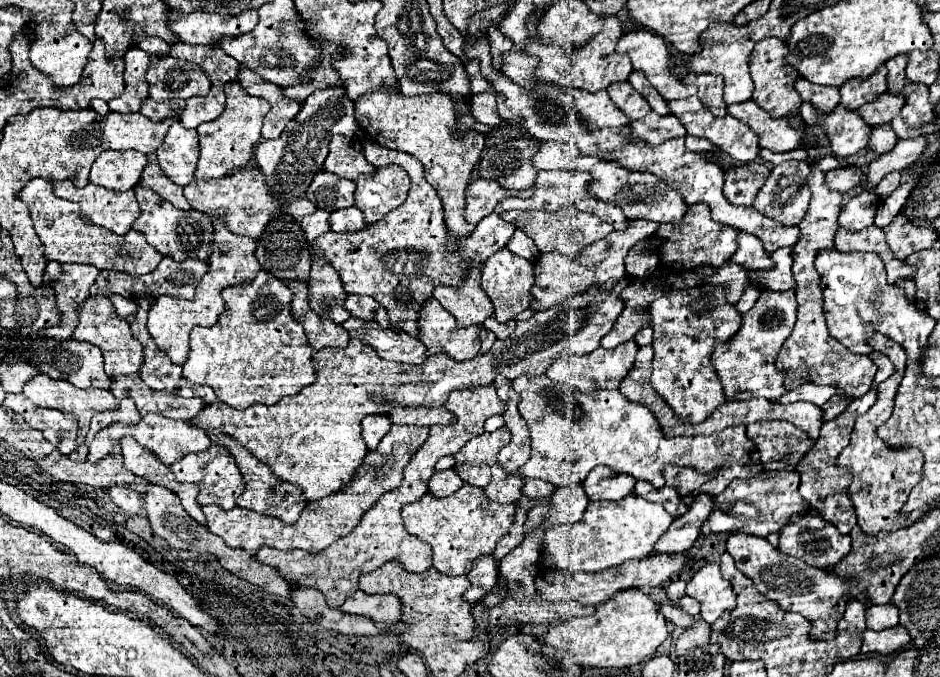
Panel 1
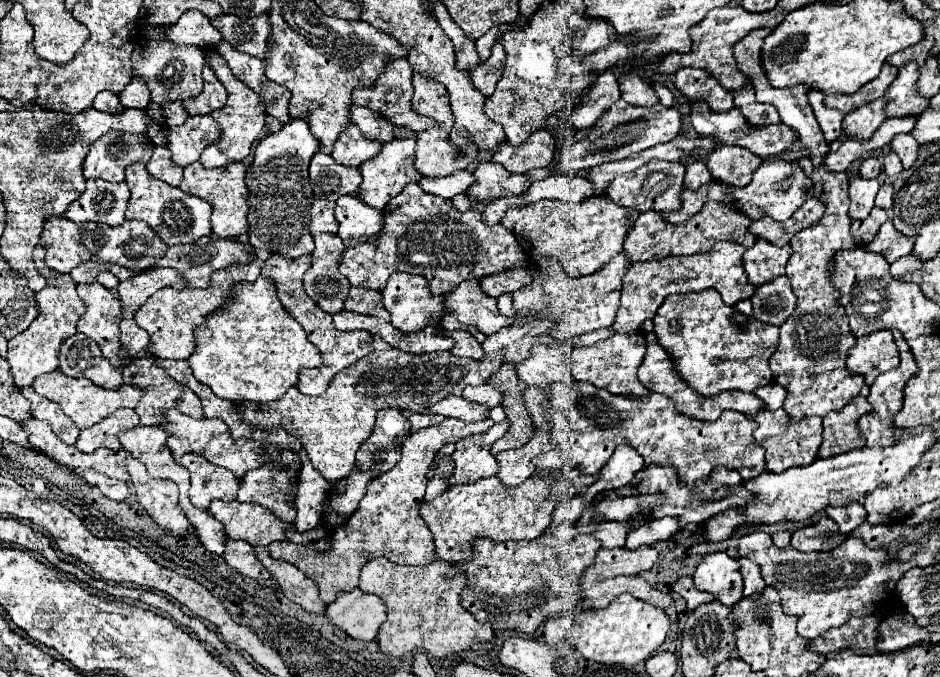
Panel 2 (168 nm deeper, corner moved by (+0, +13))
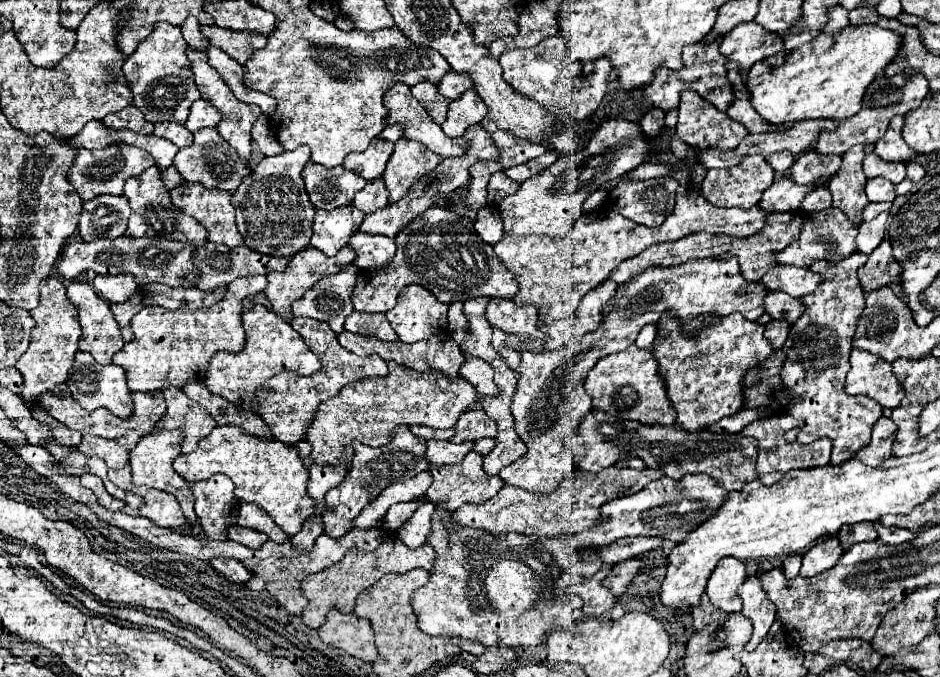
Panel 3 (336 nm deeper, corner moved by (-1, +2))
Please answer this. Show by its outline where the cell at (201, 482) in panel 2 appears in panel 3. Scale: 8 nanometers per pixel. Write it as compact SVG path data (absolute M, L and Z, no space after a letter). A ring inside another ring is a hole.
M214 475L204 481L190 483L196 499L196 515L208 539L224 541L228 527L236 523L240 503L234 499L234 483L226 475Z

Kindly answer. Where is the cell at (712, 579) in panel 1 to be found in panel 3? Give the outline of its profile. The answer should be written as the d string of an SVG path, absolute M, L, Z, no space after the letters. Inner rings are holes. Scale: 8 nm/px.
M724 557L712 571L706 595L710 603L726 613L738 613L740 611L740 597L738 587L746 579L746 563L734 557Z

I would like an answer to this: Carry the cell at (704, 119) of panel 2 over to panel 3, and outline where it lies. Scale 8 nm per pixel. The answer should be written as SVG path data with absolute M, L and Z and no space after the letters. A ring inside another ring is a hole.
M780 151L780 153L772 153L766 155L766 163L776 171L776 173L784 173L794 165L794 153L790 151Z

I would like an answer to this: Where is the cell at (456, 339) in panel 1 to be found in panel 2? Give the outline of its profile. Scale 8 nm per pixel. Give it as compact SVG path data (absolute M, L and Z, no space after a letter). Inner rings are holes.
M455 330L455 332L447 332L447 336L451 336L457 344L451 350L455 356L465 356L465 358L473 358L473 360L483 360L483 348L481 344L465 330Z

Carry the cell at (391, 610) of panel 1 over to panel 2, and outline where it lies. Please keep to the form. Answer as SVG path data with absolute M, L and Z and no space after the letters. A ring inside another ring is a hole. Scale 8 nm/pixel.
M355 588L353 592L347 592L347 594L341 592L337 600L327 606L325 616L329 618L333 626L341 628L355 640L375 640L379 626L385 622L385 608L383 608L383 602L375 594L365 594L359 588Z

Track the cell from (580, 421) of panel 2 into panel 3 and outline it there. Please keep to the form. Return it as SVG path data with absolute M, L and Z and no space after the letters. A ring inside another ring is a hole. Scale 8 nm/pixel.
M592 409L584 415L580 429L566 441L576 467L584 473L596 473L614 465L622 457L640 457L648 467L664 471L672 479L680 479L684 473L706 473L714 477L726 491L740 491L746 483L758 479L756 457L758 443L742 433L716 435L712 431L684 431L676 423L672 425L644 425L636 421L622 421L604 411Z

